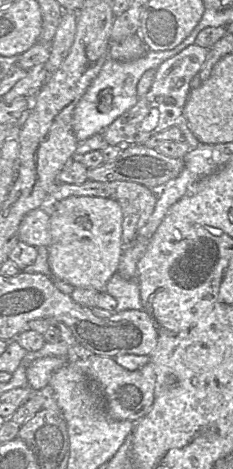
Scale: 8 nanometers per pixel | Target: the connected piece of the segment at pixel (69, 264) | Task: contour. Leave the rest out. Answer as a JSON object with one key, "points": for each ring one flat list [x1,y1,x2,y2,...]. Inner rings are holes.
{"points":[[70,196,61,200,50,217,51,242,47,249,53,276,74,288,104,291,109,279,118,272,123,253,122,222,122,208,114,199]]}

